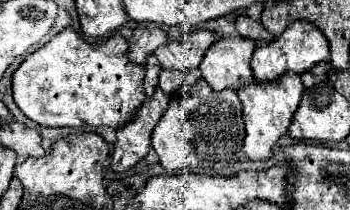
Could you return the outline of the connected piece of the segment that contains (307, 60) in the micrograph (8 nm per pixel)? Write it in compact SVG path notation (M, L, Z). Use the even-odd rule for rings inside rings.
M294 21L274 41L256 47L252 57L252 71L254 71L254 79L264 83L276 79L284 71L296 71L296 73L308 71L314 63L328 61L328 59L330 59L328 39L322 35L322 31L318 31L318 27L310 21Z

